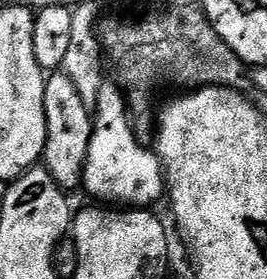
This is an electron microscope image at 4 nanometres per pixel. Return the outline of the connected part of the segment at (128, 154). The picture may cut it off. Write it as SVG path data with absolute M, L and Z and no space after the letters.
M106 81L99 89L93 111L91 145L83 169L83 191L101 205L120 205L125 209L149 209L166 194L165 173L156 150L144 147L129 124L130 108L125 105L125 92L116 82Z

